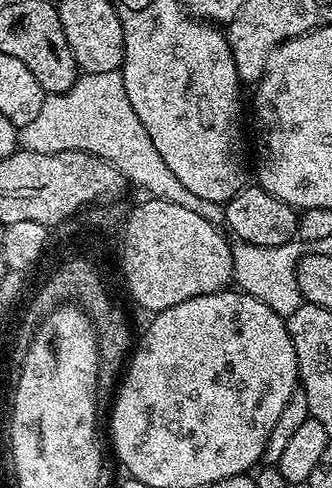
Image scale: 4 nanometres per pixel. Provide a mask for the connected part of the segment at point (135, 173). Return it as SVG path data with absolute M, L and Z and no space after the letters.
M120 71L83 74L66 93L45 96L43 107L34 121L19 130L18 143L23 150L30 152L90 152L113 164L131 184L143 186L149 196L193 210L210 224L221 226L224 223L224 211L219 204L195 196L170 169L160 165L150 135L131 108Z

